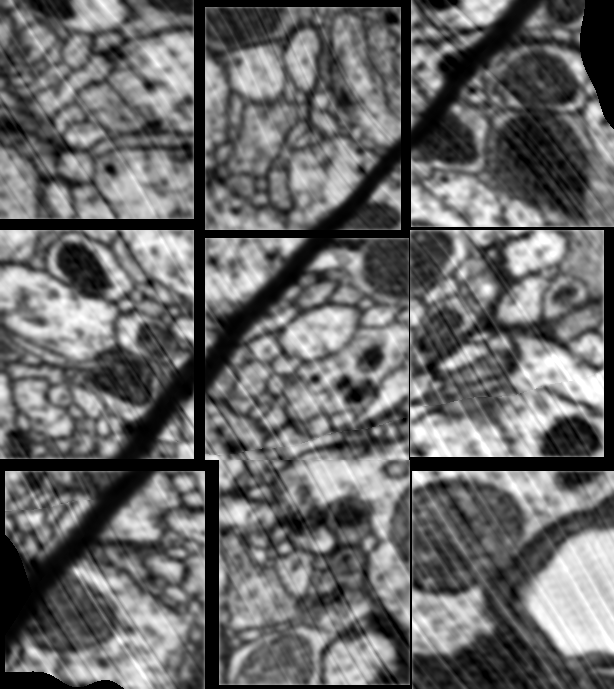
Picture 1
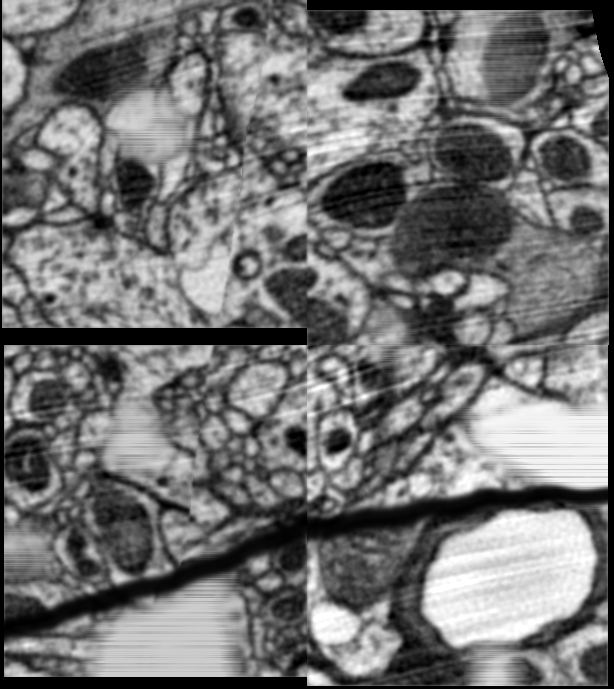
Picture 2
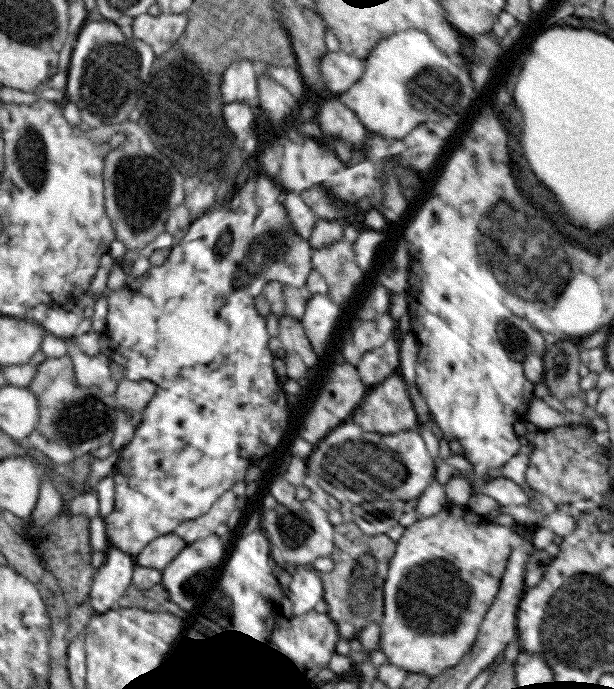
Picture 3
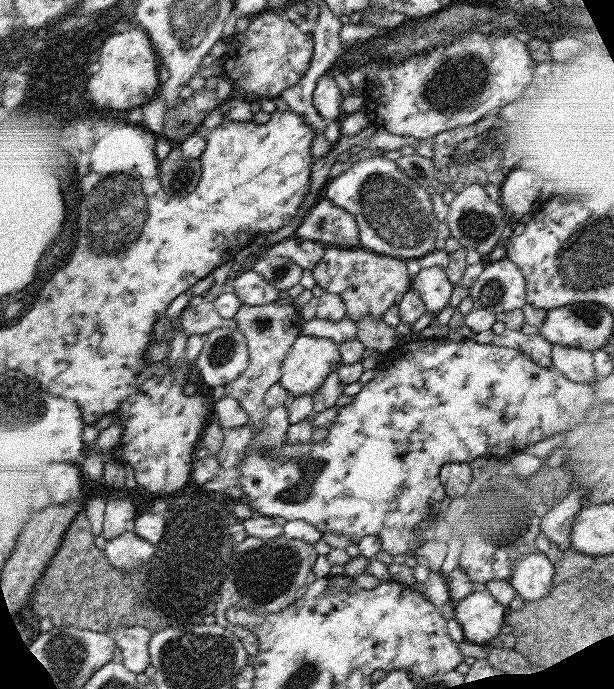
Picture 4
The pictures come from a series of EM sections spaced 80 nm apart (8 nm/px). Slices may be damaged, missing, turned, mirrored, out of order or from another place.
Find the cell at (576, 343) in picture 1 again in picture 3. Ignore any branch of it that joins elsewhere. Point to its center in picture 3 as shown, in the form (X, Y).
(340, 69)

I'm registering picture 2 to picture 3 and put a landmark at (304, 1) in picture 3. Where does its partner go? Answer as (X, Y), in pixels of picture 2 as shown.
(584, 330)

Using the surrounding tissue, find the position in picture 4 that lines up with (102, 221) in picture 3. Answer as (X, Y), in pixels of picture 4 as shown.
(308, 593)

